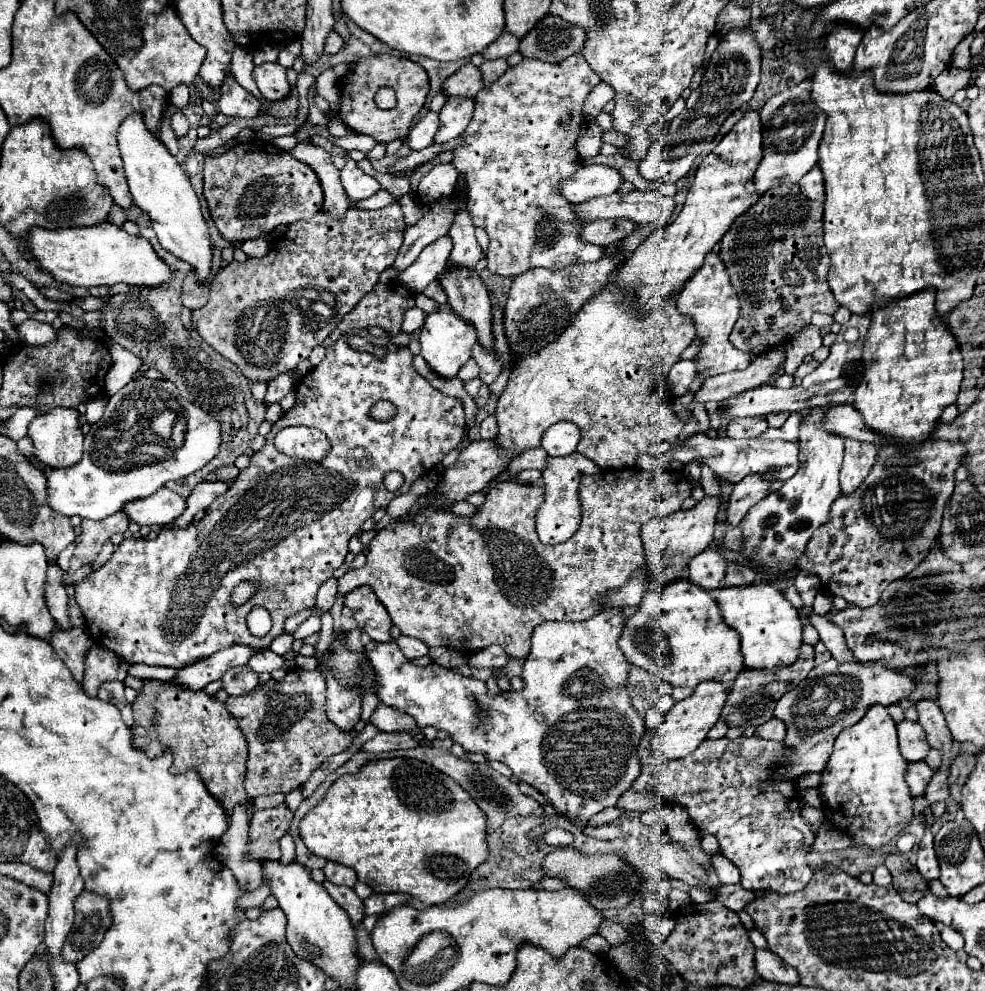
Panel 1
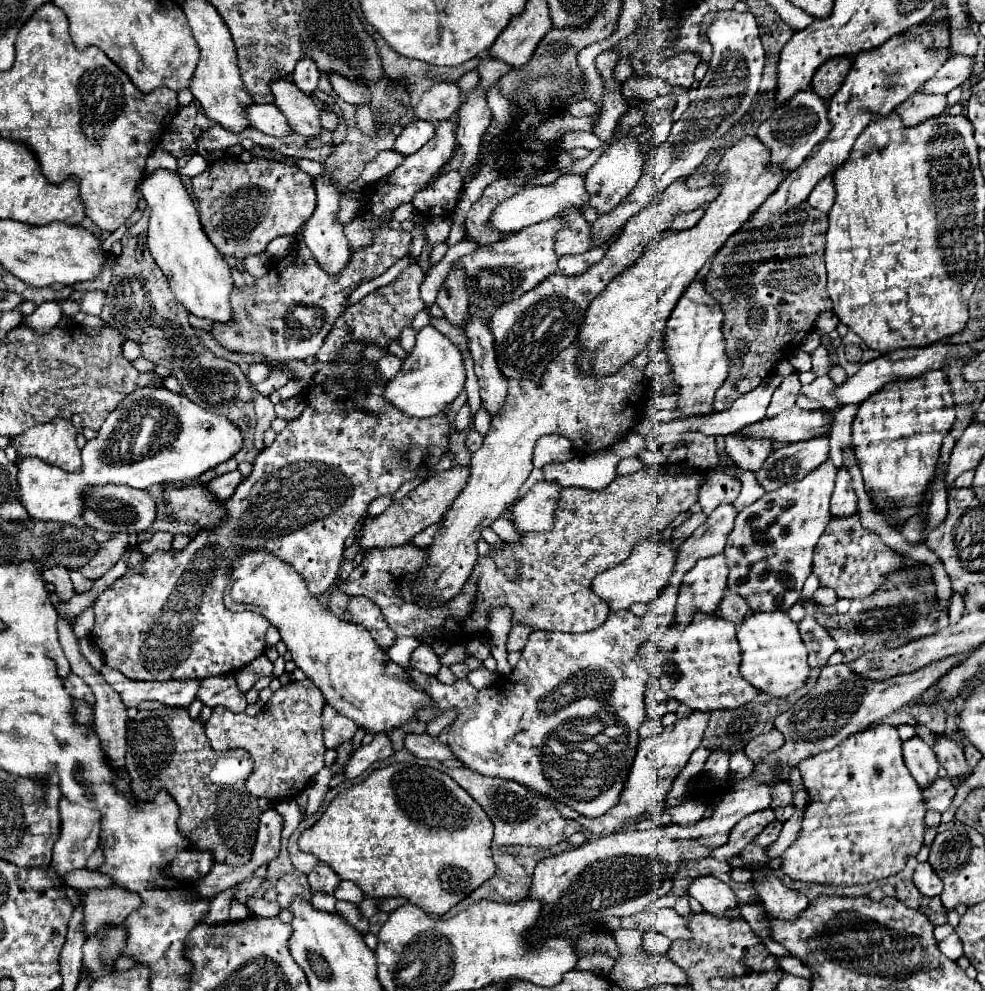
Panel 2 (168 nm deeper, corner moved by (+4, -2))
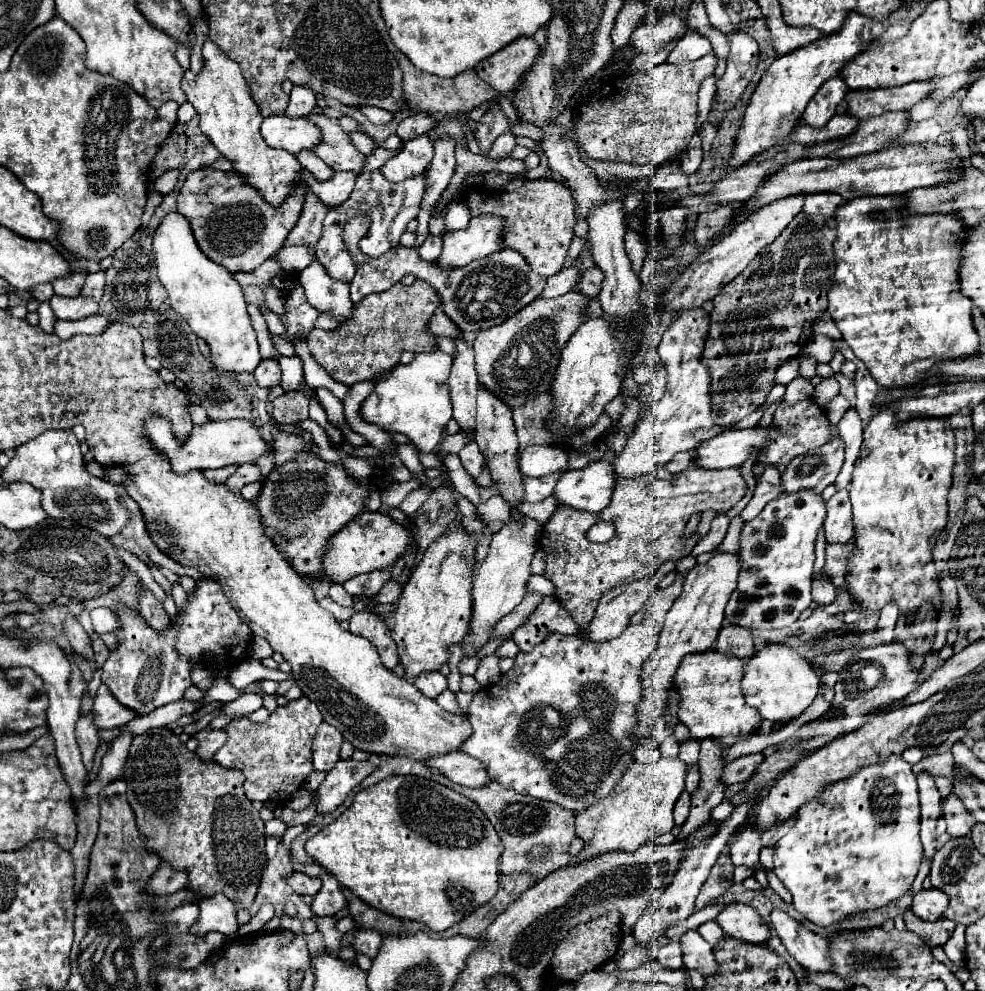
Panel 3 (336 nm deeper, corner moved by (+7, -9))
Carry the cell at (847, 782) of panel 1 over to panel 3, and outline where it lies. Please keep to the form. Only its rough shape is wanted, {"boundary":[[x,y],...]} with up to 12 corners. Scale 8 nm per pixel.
{"boundary":[[860,768],[798,810],[774,874],[832,926],[920,868],[916,776]]}

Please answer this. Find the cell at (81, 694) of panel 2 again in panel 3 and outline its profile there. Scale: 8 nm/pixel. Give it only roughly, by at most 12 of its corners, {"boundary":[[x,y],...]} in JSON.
{"boundary":[[88,716],[76,724],[76,742],[84,768],[90,772],[100,746],[96,726]]}

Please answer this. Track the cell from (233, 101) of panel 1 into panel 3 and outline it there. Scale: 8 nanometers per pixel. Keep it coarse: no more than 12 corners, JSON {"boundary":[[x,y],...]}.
{"boundary":[[268,116],[262,136],[268,146],[294,156],[322,142],[308,118]]}

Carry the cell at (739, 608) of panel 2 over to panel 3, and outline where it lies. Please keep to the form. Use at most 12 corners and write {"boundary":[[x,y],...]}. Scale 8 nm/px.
{"boundary":[[748,628],[720,630],[714,650],[750,658],[756,652]]}

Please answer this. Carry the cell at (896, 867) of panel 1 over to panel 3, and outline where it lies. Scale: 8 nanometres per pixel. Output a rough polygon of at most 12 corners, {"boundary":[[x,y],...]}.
{"boundary":[[904,912],[904,922],[930,948],[944,946],[956,922],[924,922]]}

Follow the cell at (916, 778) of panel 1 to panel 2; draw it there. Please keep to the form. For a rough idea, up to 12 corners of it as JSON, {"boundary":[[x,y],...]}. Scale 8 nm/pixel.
{"boundary":[[937,777],[923,789],[923,807],[943,813],[955,787]]}

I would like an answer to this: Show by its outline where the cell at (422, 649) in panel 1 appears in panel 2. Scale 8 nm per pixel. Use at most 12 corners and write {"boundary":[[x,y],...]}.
{"boundary":[[429,643],[411,655],[411,667],[437,675],[439,659]]}

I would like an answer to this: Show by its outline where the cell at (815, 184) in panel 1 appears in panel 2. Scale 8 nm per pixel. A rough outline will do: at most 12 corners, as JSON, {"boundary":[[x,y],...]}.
{"boundary":[[833,177],[813,187],[807,203],[827,213],[835,199]]}

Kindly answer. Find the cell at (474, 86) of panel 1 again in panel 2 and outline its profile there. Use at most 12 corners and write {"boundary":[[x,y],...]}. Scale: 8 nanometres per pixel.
{"boundary":[[435,83],[415,105],[415,117],[437,123],[457,113],[457,83]]}

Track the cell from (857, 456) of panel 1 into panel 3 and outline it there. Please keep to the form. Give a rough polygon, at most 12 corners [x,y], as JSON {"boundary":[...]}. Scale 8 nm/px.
{"boundary":[[848,490],[826,502],[826,542],[854,538]]}

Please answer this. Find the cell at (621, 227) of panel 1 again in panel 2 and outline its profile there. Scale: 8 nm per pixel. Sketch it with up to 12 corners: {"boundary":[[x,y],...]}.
{"boundary":[[565,209],[555,253],[591,249],[591,223],[579,209]]}

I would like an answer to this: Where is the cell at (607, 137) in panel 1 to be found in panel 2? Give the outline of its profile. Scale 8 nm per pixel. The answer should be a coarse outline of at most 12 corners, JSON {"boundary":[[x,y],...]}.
{"boundary":[[567,131],[561,149],[599,149],[603,141],[591,131]]}

